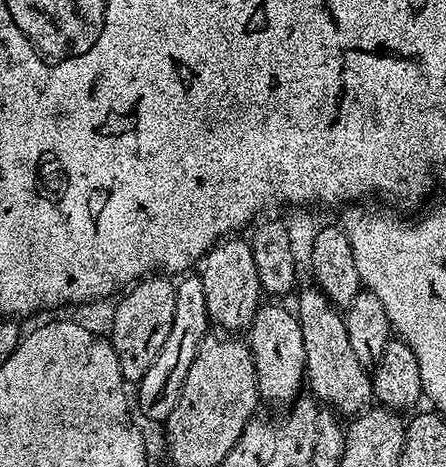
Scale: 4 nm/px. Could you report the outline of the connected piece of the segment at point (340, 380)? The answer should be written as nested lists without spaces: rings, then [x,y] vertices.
[[[318,287],[303,288],[296,293],[298,296],[295,315],[303,330],[305,378],[308,391],[310,388],[313,391],[310,393],[326,408],[333,409],[334,413],[360,414],[374,403],[373,378],[370,369],[365,368],[363,362],[359,362],[359,358],[355,358],[355,353],[351,350],[344,315]]]

